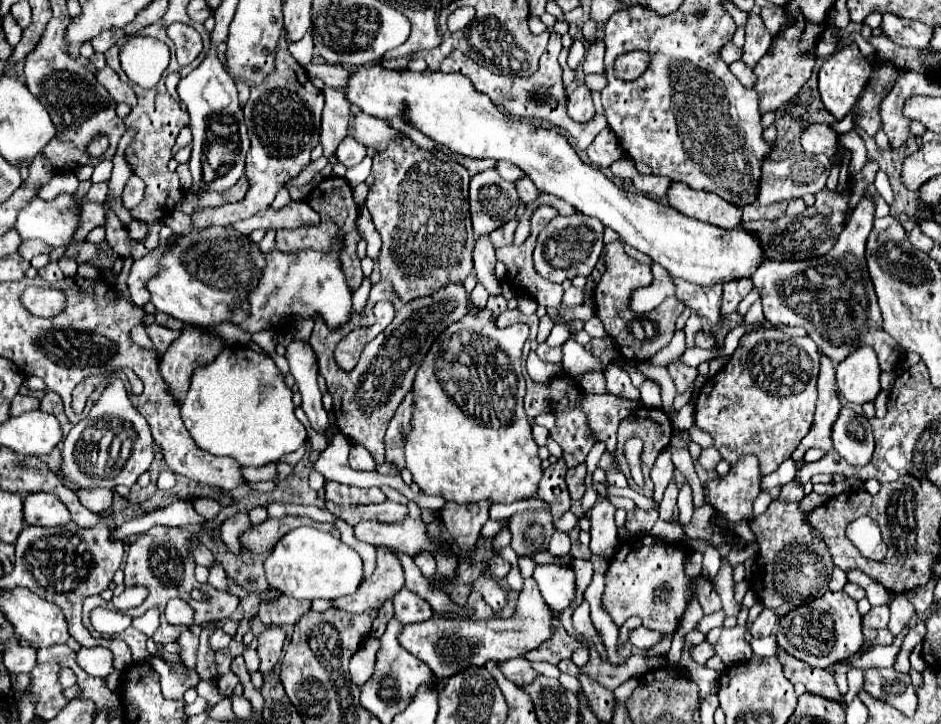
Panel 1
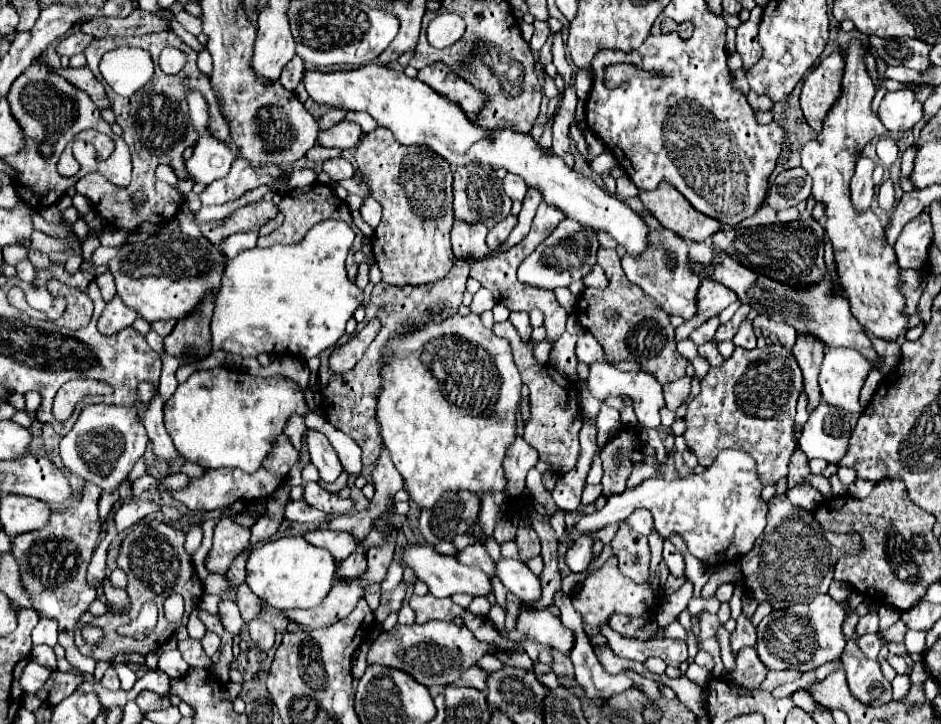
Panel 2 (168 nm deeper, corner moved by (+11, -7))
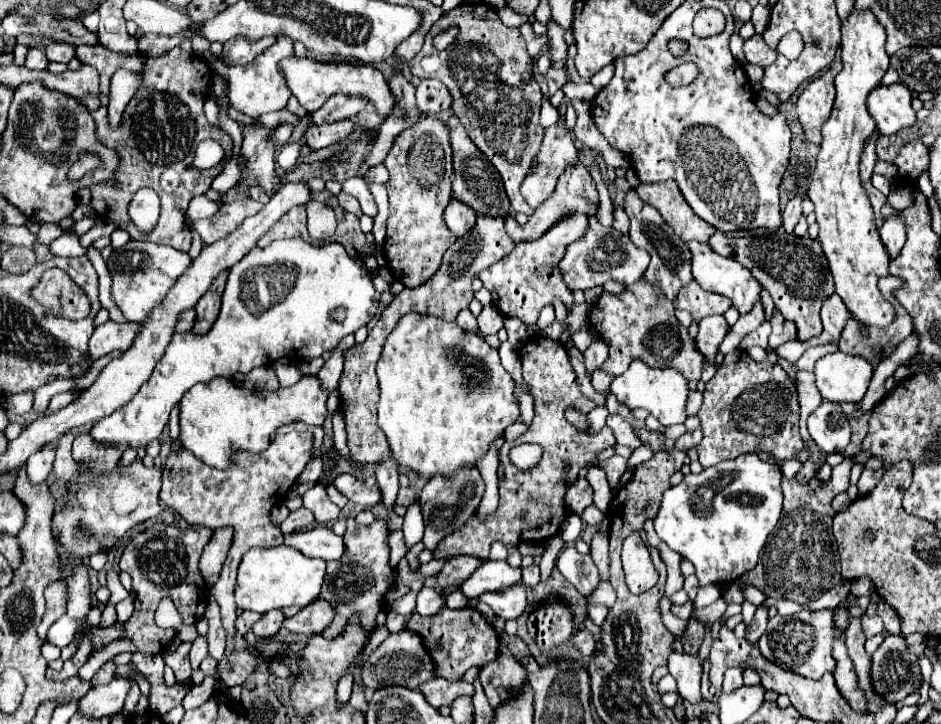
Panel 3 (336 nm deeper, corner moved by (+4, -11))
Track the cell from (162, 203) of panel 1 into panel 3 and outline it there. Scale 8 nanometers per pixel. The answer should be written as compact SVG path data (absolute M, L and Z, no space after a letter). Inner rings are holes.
M101 44L95 46L77 46L77 58L83 64L91 64L101 74L101 90L107 90L107 80L111 72L117 68L127 68L143 76L143 84L139 86L137 94L143 94L143 104L127 104L123 112L121 126L117 130L111 130L107 120L102 120L102 114L92 114L99 132L99 142L107 148L113 148L121 162L115 170L115 176L111 182L105 184L93 184L91 186L91 206L95 212L109 222L113 222L117 228L123 228L131 234L133 240L149 240L157 244L169 244L175 250L187 252L191 248L191 230L187 228L187 206L193 196L201 196L211 188L213 178L217 178L225 164L231 160L231 138L221 128L209 126L203 102L209 92L211 82L211 70L209 66L181 48L173 48L167 54L159 58L147 58L143 54L137 56L123 56L115 54ZM203 140L217 140L223 150L225 158L219 166L199 170L193 166L195 148ZM141 188L153 188L161 196L161 218L159 226L155 226L151 232L141 232L131 222L127 214L127 206L133 198L133 194Z

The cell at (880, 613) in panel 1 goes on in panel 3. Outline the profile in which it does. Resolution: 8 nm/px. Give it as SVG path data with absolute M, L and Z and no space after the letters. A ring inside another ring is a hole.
M863 616L863 632L867 638L873 638L875 634L881 634L883 632L883 620L879 616Z

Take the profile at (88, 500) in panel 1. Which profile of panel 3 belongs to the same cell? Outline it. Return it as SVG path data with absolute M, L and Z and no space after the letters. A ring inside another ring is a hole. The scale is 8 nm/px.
M43 446L41 450L37 450L33 456L29 456L27 460L27 476L33 484L45 482L47 476L51 474L51 462L55 460L55 450L51 446Z

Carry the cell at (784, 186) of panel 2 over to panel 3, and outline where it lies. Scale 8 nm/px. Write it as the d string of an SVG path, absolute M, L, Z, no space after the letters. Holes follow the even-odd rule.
M795 196L783 210L783 228L787 234L793 234L793 228L797 226L799 218L801 218L801 196Z

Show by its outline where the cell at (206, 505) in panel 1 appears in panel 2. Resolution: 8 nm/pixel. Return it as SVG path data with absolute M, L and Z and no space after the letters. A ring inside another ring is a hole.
M222 518L214 528L214 544L206 566L212 572L228 572L236 556L240 556L250 544L250 530L234 524L230 518Z

